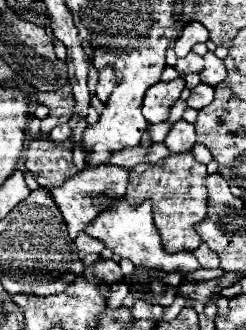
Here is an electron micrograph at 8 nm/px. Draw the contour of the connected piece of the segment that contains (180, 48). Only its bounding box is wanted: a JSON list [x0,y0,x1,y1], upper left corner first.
[176,23,208,57]

